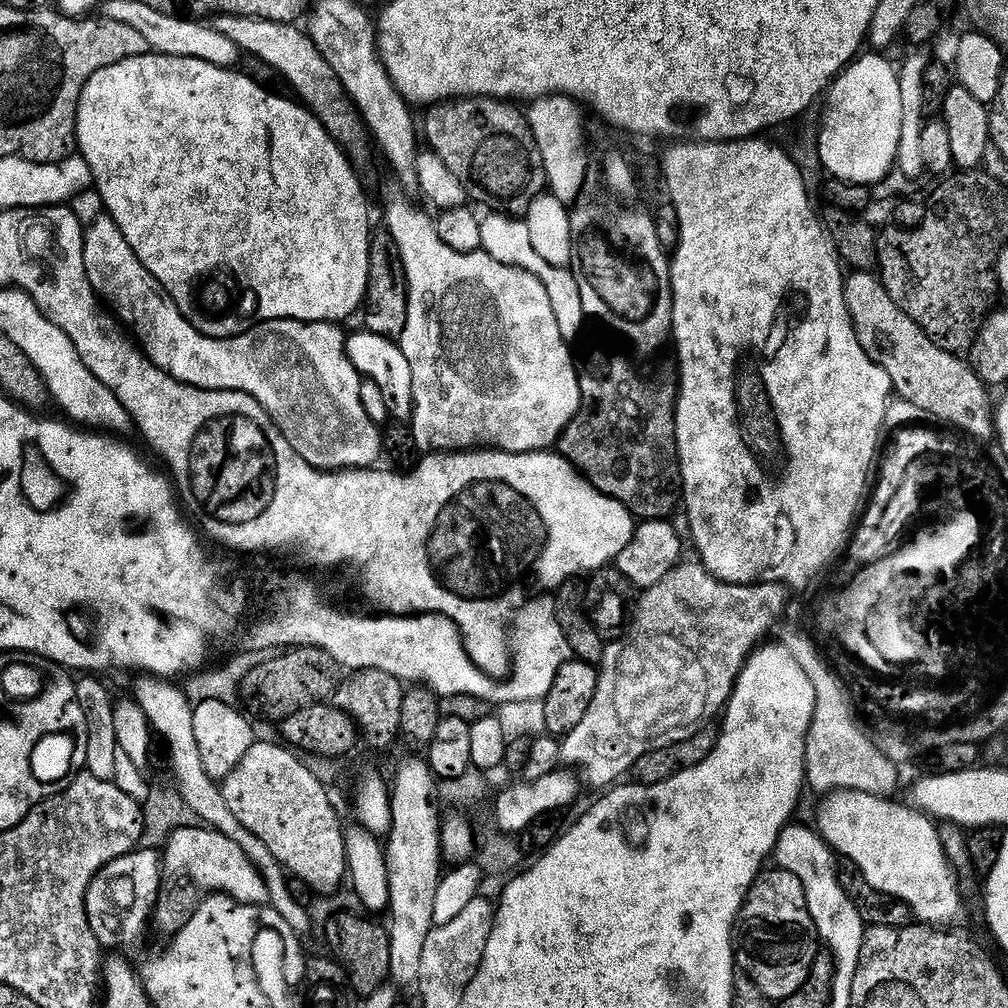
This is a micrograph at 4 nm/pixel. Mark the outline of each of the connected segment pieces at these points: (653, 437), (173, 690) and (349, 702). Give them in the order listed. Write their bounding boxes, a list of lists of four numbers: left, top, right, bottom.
[[558,400,678,521],[133,676,310,935],[330,669,406,750]]

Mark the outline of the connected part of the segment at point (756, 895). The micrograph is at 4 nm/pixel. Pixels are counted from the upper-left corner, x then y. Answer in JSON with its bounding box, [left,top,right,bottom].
[734,866,818,1001]

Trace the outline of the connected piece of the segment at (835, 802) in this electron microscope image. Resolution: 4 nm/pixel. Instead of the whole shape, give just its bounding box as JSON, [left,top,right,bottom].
[815,788,960,926]

